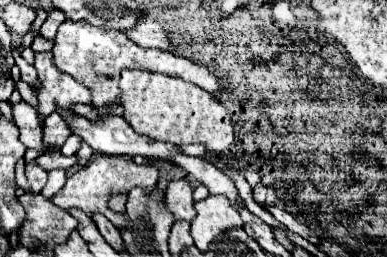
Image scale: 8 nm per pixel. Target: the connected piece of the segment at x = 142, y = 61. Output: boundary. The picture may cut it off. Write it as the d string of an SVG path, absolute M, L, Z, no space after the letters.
M66 20L54 38L54 66L60 72L70 74L74 80L90 88L92 92L92 106L98 108L100 112L108 112L120 98L118 90L118 76L124 68L136 68L136 70L148 70L148 72L158 72L166 76L176 76L182 80L188 80L206 92L218 92L222 86L218 80L208 72L206 66L194 64L188 58L174 56L172 52L162 52L162 50L150 50L150 48L140 48L134 42L130 42L122 32L118 30L106 30L106 28L96 28L86 22L70 22Z

